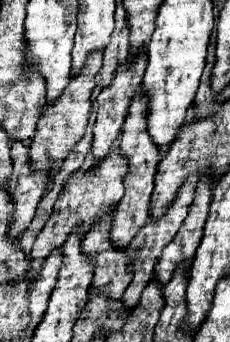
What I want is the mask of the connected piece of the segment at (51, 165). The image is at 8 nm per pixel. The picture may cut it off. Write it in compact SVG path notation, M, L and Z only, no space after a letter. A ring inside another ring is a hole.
M101 50L91 52L85 60L85 66L79 70L79 74L71 76L63 94L55 102L47 102L41 108L35 138L33 138L33 144L29 148L31 164L33 164L35 170L47 168L51 174L55 174L61 168L61 162L71 152L71 148L75 146L75 142L85 134L89 108L91 108L91 92L95 88L95 74L99 72L101 64L103 64L103 52Z

